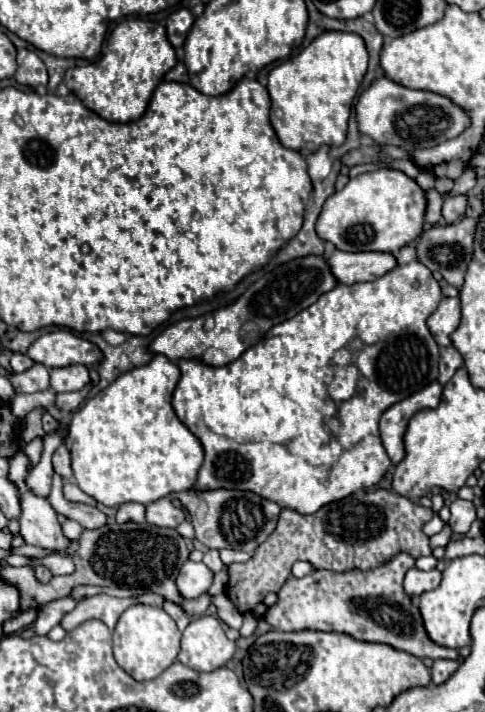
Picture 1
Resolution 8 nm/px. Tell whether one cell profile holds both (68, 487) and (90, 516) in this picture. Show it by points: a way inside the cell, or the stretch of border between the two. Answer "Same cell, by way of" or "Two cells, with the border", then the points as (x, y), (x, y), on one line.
Two cells, with the border (64, 481), (62, 491), (67, 500), (70, 500), (71, 502), (85, 503), (93, 506), (98, 506)

